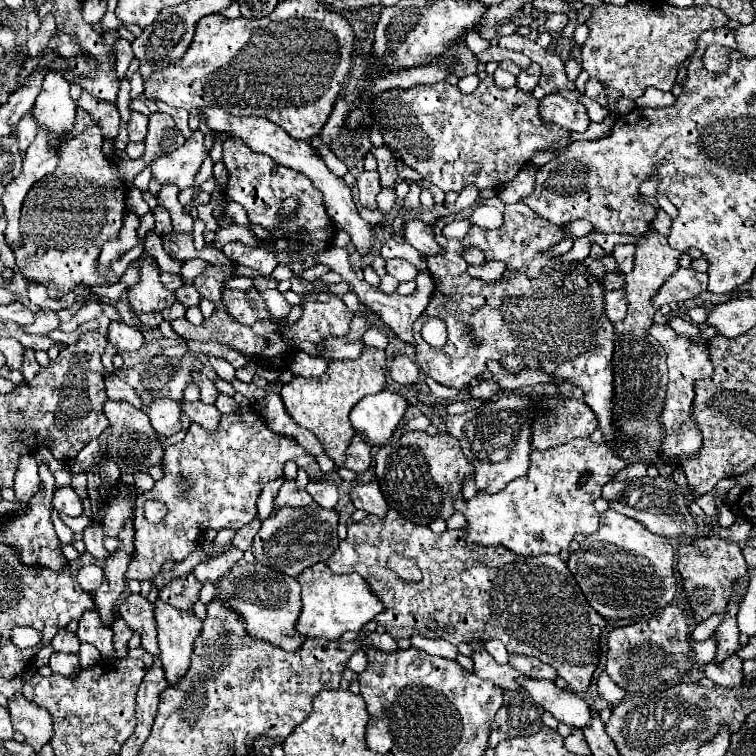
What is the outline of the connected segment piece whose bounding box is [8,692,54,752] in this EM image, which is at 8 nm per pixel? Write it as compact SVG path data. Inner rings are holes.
M20 692L8 700L8 710L14 720L14 728L26 736L26 742L40 752L54 736L52 716L46 708L28 702Z

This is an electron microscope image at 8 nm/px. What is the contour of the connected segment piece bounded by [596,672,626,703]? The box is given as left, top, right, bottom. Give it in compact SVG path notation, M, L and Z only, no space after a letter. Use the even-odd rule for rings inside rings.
M606 672L599 675L596 686L599 696L609 703L619 701L626 695L626 690L616 685Z

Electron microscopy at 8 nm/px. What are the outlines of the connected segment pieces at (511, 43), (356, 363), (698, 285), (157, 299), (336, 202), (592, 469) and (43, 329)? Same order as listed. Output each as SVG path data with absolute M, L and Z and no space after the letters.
M510 34L510 36L502 36L498 40L500 46L516 50L526 54L530 60L538 62L542 66L542 74L540 74L540 86L546 90L546 94L554 94L558 90L574 90L574 82L568 80L566 70L562 60L556 54L550 54L548 50L540 48L536 42L530 42L528 38L522 38L518 34Z
M366 346L362 356L356 360L330 360L328 370L320 378L302 378L294 376L282 390L282 402L290 418L310 430L322 444L324 452L334 460L336 466L344 464L346 448L354 428L348 420L350 410L368 394L378 394L386 388L386 354L384 350Z
M678 268L654 294L652 304L660 310L662 304L668 302L684 302L688 298L696 298L700 292L706 290L706 272L696 272L692 268Z
M144 250L138 258L140 262L140 280L128 288L128 304L134 312L162 312L164 308L176 302L172 290L168 290L160 280L160 268L154 262L154 256Z
M204 108L202 114L206 116L206 122L208 122L208 128L212 130L218 130L218 132L226 132L228 136L234 136L234 138L240 138L248 148L252 148L254 152L258 154L266 154L270 156L272 160L276 160L280 166L286 166L286 168L292 168L292 170L298 170L302 174L306 174L310 178L310 182L314 184L314 188L318 188L322 192L322 198L324 198L324 206L326 206L326 212L330 216L330 220L336 224L336 228L340 230L346 230L352 238L352 244L356 246L356 250L366 256L370 246L374 244L374 230L370 224L366 224L358 212L356 212L356 206L354 206L354 200L352 200L352 194L350 194L350 188L346 186L346 182L332 174L328 170L328 166L324 164L322 156L316 152L316 148L306 142L306 140L294 140L290 138L282 128L278 128L276 124L272 124L270 120L266 118L258 118L258 116L232 116L228 112L224 112L222 108Z
M576 438L572 442L566 442L562 446L550 448L550 450L534 450L532 452L532 464L528 468L528 474L522 478L512 480L502 492L494 496L476 496L470 502L464 502L462 496L458 502L454 502L454 508L460 510L466 520L466 540L472 544L484 544L484 546L498 546L504 544L514 554L520 556L540 556L540 554L558 554L562 548L568 548L572 538L576 534L586 532L594 534L598 530L600 514L594 508L594 500L600 496L602 486L612 480L626 462L618 458L610 446L596 444L590 438Z
M40 310L40 312L36 312L34 318L36 318L34 324L30 324L30 326L24 328L26 332L48 334L48 332L52 332L52 330L56 330L60 326L60 320L58 320L58 316L56 316L54 310Z

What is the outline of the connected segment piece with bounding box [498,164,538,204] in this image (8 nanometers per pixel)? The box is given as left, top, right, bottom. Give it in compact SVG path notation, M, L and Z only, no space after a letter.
M532 164L524 166L514 180L510 180L504 188L498 190L498 198L500 198L502 202L506 202L506 204L522 200L526 194L530 194L530 192L534 190L536 170L538 170L538 166L532 166Z

